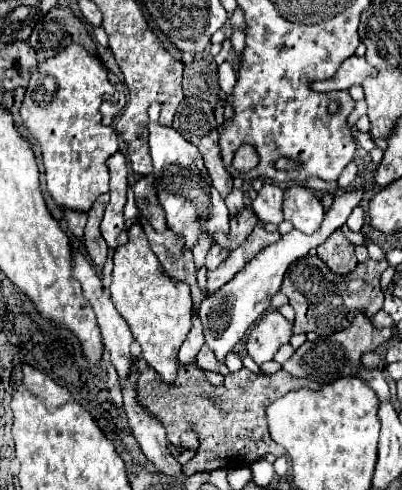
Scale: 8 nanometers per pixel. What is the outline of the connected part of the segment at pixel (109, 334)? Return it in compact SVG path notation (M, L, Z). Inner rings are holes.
M81 252L73 254L73 276L81 282L83 294L85 294L85 298L91 302L91 306L93 306L93 310L95 310L95 314L97 314L97 324L99 324L99 328L101 328L103 344L105 344L105 348L107 348L107 352L109 352L111 364L117 368L119 376L125 378L125 376L129 374L129 370L131 370L131 358L133 358L133 354L131 354L133 336L131 336L131 330L129 330L127 322L125 322L125 320L121 318L121 314L115 310L115 306L113 306L113 302L111 302L105 286L101 284L101 276L97 274L97 270L93 270L93 264L91 264Z

